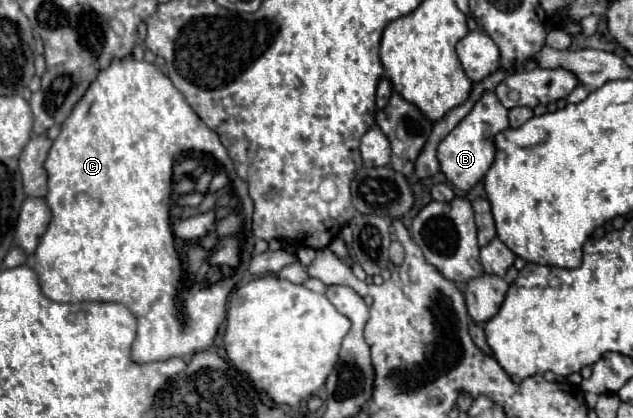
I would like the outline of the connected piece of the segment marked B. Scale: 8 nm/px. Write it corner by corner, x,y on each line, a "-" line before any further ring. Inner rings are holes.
484,92
480,104
476,104
476,108
472,108
472,112
438,144
436,158
440,162
440,170
456,190
468,192
476,182
482,180
494,156
492,136
496,136
496,132
502,132
504,128
508,128
508,110
500,104
494,92

